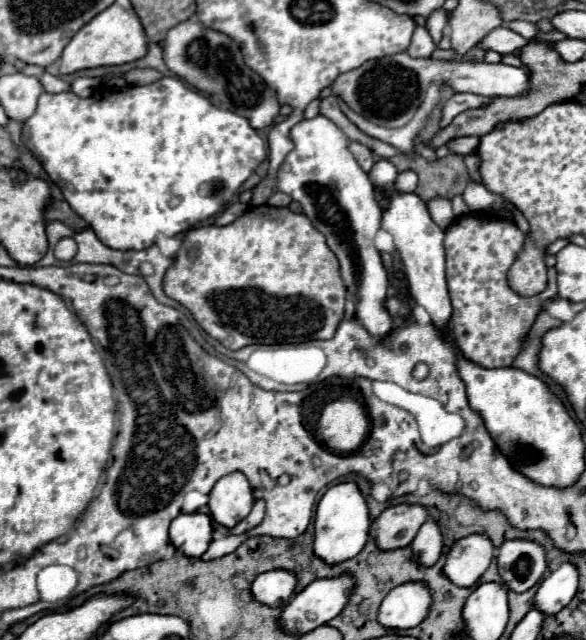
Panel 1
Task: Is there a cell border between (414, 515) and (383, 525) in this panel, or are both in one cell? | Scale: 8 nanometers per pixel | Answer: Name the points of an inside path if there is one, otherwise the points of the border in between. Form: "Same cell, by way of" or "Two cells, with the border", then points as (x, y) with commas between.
Same cell, by way of (399, 520)

